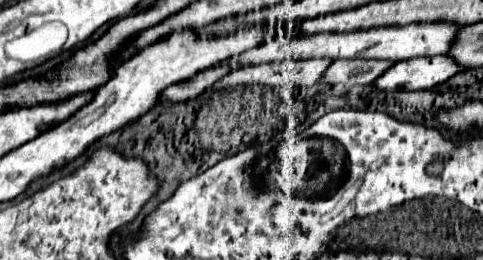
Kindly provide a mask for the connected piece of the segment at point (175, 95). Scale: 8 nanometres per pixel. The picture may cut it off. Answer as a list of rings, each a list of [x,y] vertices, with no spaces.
[[[215,67],[215,69],[207,69],[197,73],[195,77],[183,81],[183,83],[175,83],[171,87],[167,87],[161,93],[161,101],[175,101],[181,103],[185,99],[191,99],[195,95],[201,95],[201,91],[205,91],[207,87],[211,87],[215,81],[219,81],[223,75],[227,75],[231,69],[229,67]]]

